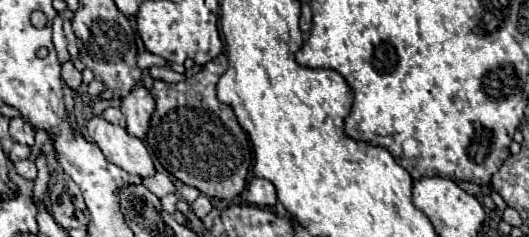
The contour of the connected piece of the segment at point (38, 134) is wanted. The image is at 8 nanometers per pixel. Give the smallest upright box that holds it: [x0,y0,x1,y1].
[29,130,47,163]

